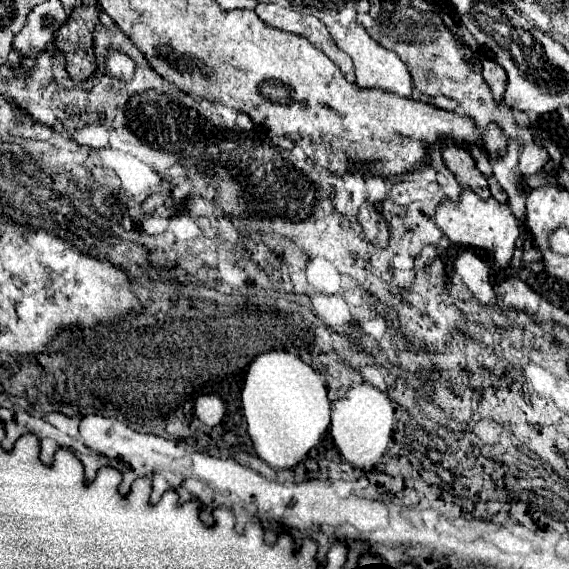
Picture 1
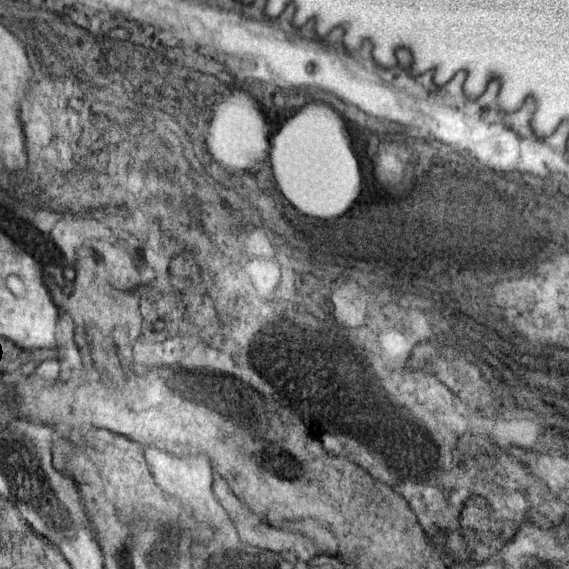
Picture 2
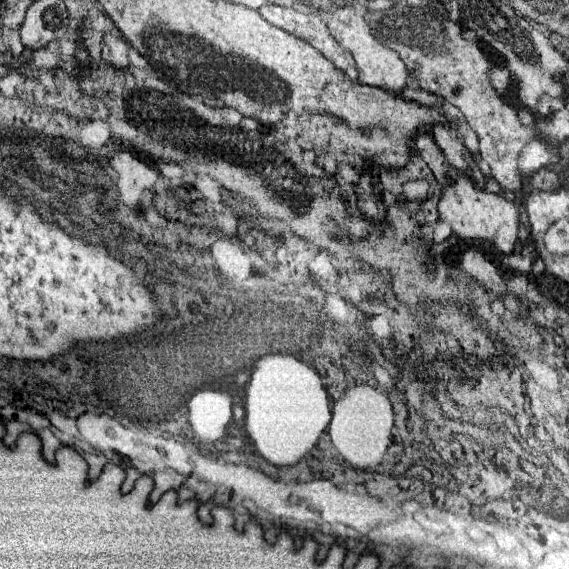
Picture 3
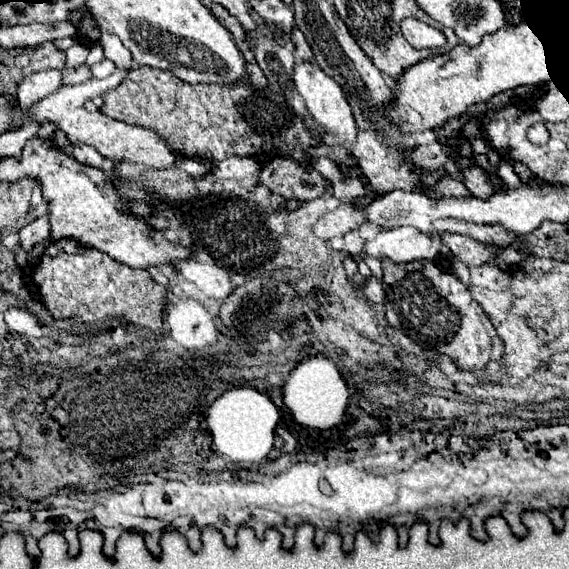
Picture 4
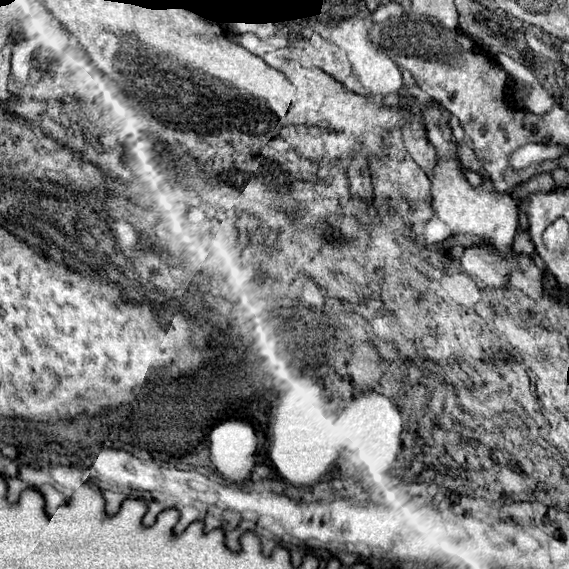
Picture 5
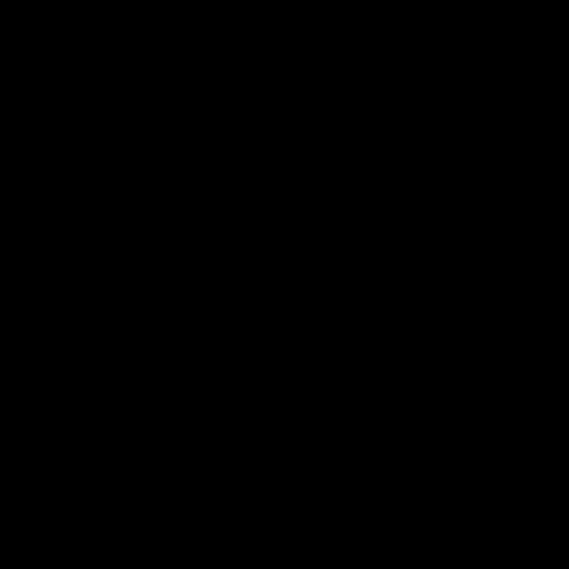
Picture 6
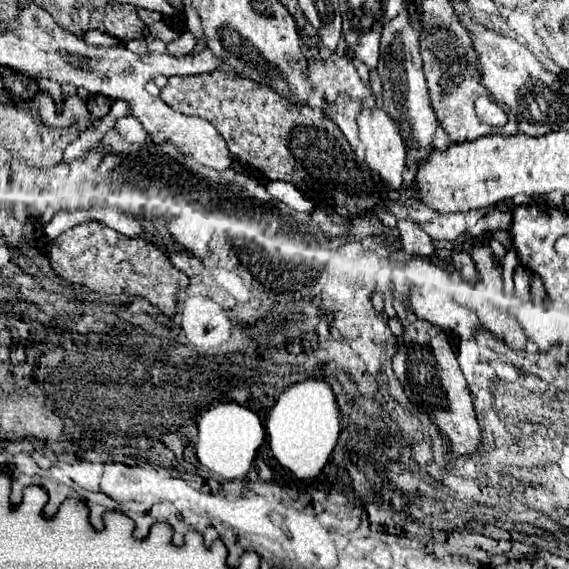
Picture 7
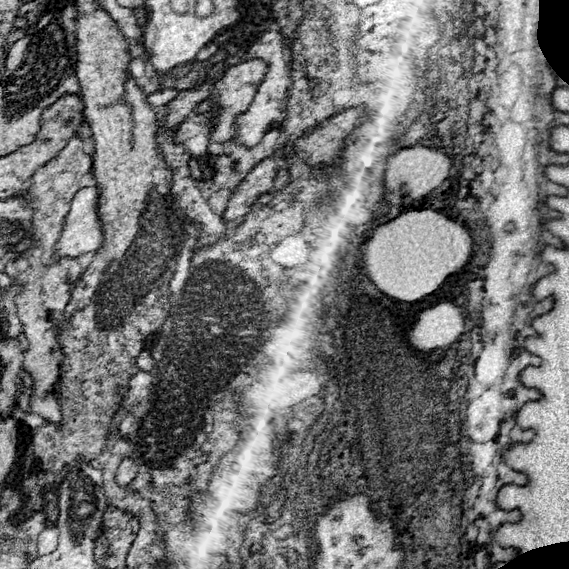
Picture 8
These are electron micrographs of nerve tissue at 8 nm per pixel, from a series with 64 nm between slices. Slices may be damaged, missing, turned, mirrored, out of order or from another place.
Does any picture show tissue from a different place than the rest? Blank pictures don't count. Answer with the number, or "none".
none

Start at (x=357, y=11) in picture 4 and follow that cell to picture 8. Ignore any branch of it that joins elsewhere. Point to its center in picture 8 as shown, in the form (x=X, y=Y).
(x=2, y=178)

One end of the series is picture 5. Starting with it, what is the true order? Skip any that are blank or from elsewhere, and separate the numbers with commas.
5, 3, 1, 2, 8, 7, 4

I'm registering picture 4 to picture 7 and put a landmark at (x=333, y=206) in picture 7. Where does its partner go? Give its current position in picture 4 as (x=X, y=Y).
(x=289, y=163)

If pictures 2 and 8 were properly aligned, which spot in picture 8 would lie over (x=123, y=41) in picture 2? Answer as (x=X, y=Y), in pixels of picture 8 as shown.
(x=472, y=32)

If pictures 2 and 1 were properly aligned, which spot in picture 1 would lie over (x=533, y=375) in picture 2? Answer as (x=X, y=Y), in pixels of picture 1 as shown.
(x=40, y=213)

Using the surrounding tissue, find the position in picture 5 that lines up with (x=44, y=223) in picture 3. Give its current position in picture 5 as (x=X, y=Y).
(x=39, y=270)

